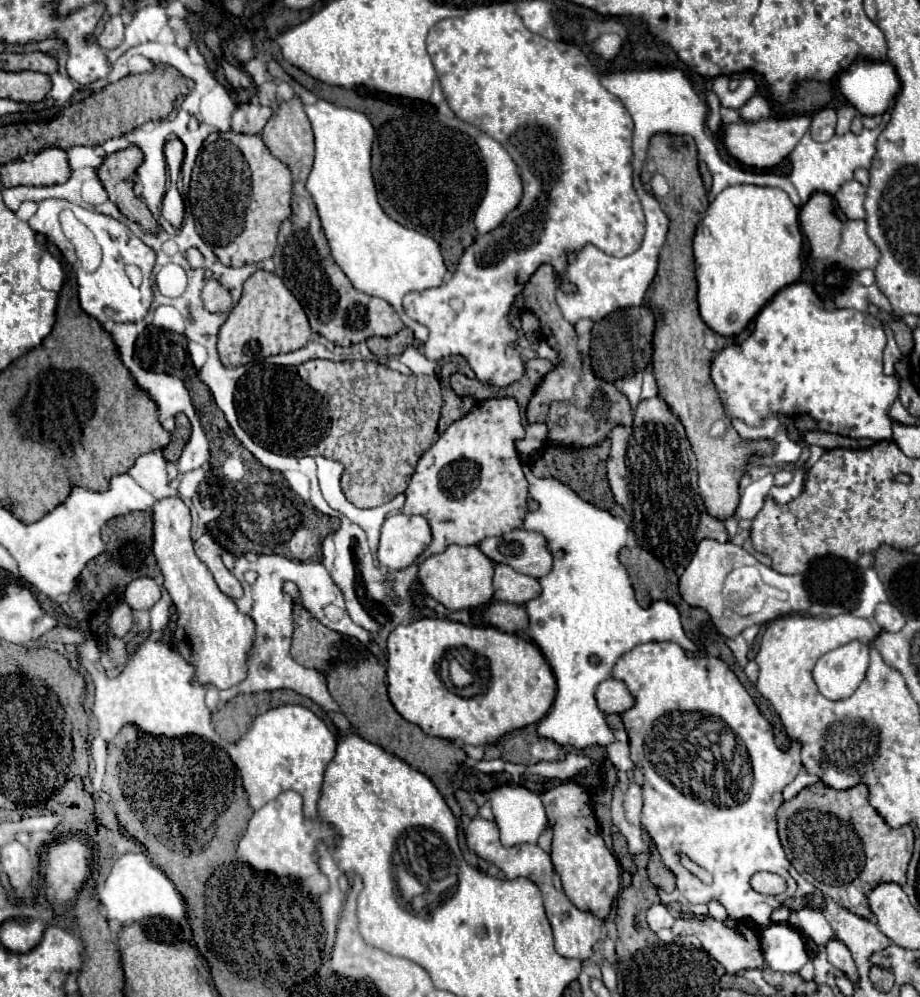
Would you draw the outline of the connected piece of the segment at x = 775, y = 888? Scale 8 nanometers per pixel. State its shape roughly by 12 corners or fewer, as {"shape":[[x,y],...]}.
{"shape":[[757,872],[751,886],[761,894],[781,894],[787,884],[771,872]]}

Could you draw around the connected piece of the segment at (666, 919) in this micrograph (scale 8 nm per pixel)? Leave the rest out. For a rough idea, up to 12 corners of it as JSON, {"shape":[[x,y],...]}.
{"shape":[[663,904],[647,912],[647,924],[653,932],[671,928],[675,918]]}

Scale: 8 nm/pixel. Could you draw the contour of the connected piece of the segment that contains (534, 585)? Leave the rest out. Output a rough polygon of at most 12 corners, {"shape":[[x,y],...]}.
{"shape":[[495,564],[495,600],[527,604],[541,592],[537,578]]}

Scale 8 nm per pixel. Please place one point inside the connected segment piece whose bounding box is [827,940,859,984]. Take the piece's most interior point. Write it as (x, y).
(839, 955)

